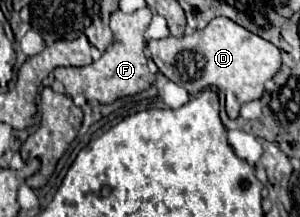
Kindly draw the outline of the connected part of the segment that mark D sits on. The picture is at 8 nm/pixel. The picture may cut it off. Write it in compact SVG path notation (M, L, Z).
M214 17L204 29L192 35L166 37L160 41L148 41L148 51L158 69L174 83L184 87L190 95L206 87L216 87L226 95L226 113L236 119L242 103L260 99L264 83L272 79L280 69L280 49L270 41L246 31L228 17Z

